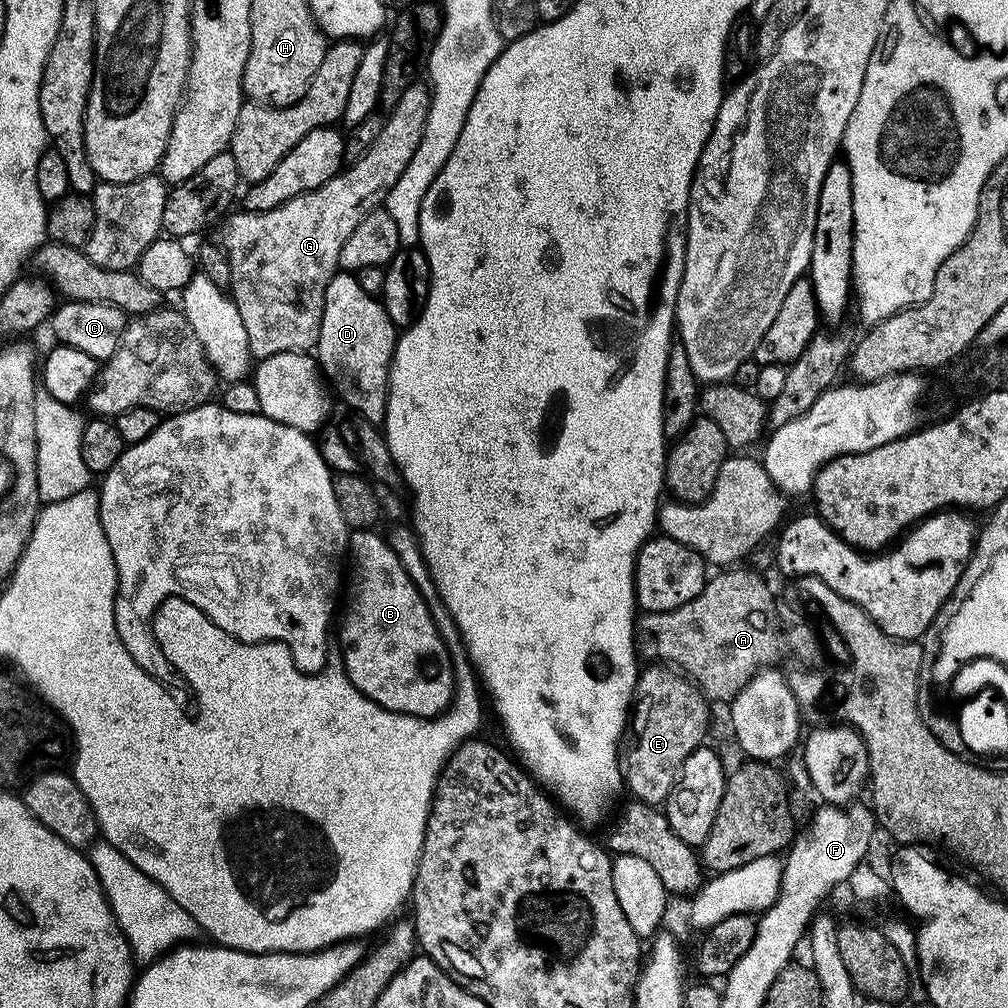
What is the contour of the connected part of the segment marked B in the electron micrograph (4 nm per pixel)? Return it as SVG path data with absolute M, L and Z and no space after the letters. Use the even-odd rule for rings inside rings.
M356 530L348 537L348 547L346 549L346 588L348 584L348 597L344 600L344 617L339 617L338 628L340 624L340 648L344 651L342 663L344 672L350 678L350 682L365 696L373 700L378 706L382 706L391 712L401 712L407 716L439 716L445 712L449 704L454 699L456 691L456 677L451 658L448 656L447 646L444 644L444 637L440 634L432 621L430 610L427 608L426 601L423 600L422 594L416 589L414 582L411 581L409 574L398 562L398 554L389 546L387 539L380 536L376 530Z

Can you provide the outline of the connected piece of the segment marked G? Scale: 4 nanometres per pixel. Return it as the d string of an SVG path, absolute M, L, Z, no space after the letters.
M419 82L409 84L400 101L387 113L382 134L374 138L374 146L366 150L362 159L351 161L338 175L330 178L330 182L318 186L318 190L310 190L274 210L233 211L223 221L222 247L230 258L232 275L230 295L238 306L238 314L242 314L242 323L246 326L246 338L250 342L253 357L263 358L284 351L307 353L315 349L322 322L326 286L340 268L342 246L346 243L346 238L350 238L354 226L358 226L358 222L362 222L366 214L383 205L389 188L394 186L394 182L398 182L398 178L402 178L402 170L410 166L410 158L414 158L414 150L418 150L418 142L422 142L431 101L431 91L425 85L423 88Z

